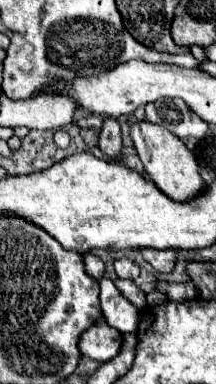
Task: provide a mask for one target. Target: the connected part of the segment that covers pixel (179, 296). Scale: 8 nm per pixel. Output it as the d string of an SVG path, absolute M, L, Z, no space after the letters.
M157 282L157 288L169 296L173 302L185 302L197 298L197 288L193 282L181 282L181 284L167 284L167 282Z

